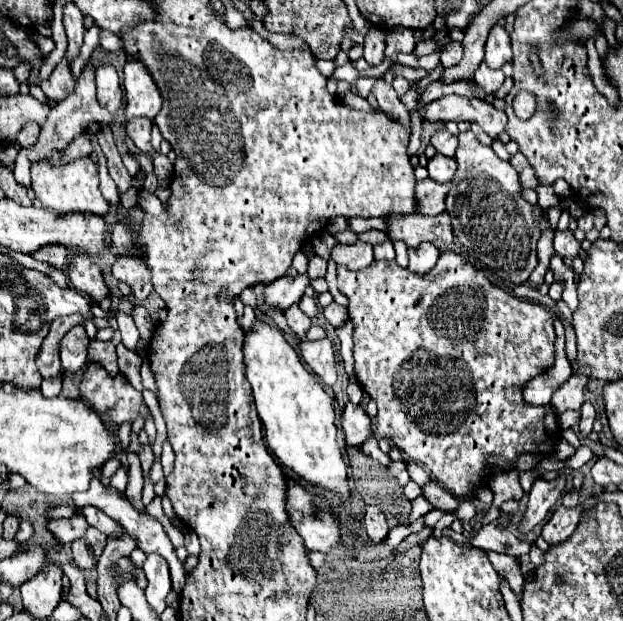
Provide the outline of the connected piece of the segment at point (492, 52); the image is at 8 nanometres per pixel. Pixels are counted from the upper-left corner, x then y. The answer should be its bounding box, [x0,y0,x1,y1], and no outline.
[484,25,512,69]

